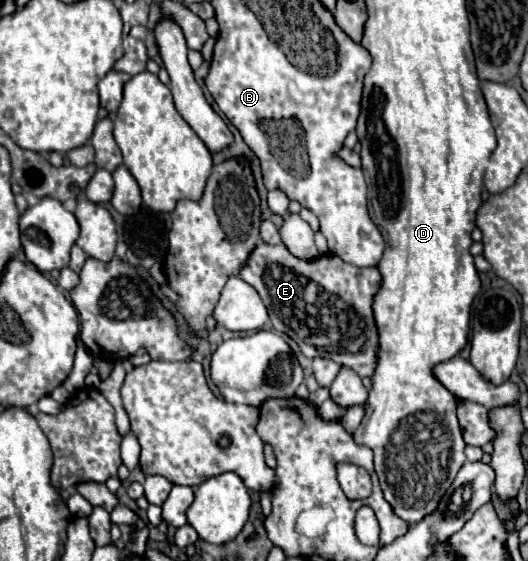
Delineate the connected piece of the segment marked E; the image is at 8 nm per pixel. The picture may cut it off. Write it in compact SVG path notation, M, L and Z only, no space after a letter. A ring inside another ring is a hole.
M260 241L248 259L248 265L240 271L240 277L260 293L274 329L286 333L292 341L296 341L298 347L302 349L302 355L310 359L326 357L342 367L350 367L360 377L372 377L376 367L376 349L378 349L376 325L372 317L372 297L380 287L380 273L376 267L360 269L330 253L310 261L296 259L286 249L286 245L282 243L268 245Z

